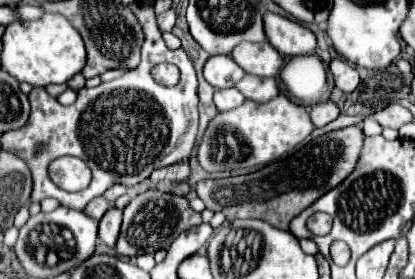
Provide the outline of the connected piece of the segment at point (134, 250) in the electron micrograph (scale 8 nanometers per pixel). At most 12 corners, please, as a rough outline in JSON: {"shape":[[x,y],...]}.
{"shape":[[150,188],[124,208],[116,252],[166,250],[200,222],[186,198]]}

